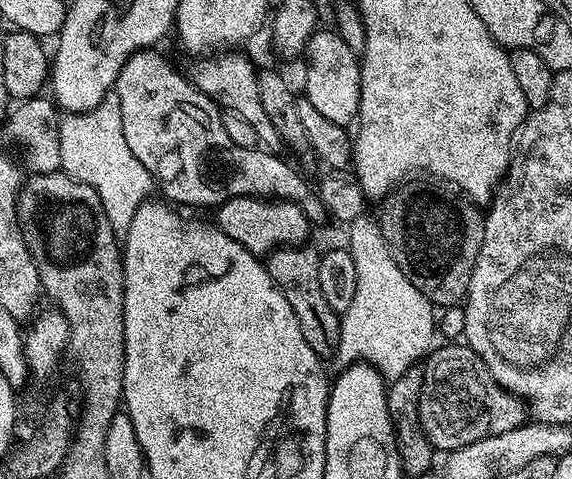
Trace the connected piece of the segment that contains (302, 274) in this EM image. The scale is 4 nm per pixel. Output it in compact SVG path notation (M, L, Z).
M312 244L303 246L281 246L279 250L267 255L268 275L276 282L276 287L283 290L290 308L294 308L294 316L298 316L298 328L302 328L302 336L306 336L306 344L314 348L314 352L322 360L328 360L336 353L339 344L340 319L334 308L330 308L330 300L322 296L320 287L321 251L316 251Z

